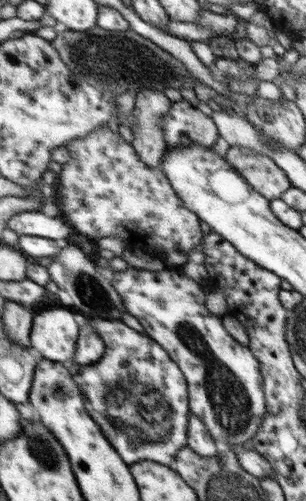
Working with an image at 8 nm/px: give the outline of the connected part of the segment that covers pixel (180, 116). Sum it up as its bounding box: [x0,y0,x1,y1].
[162,99,220,149]

